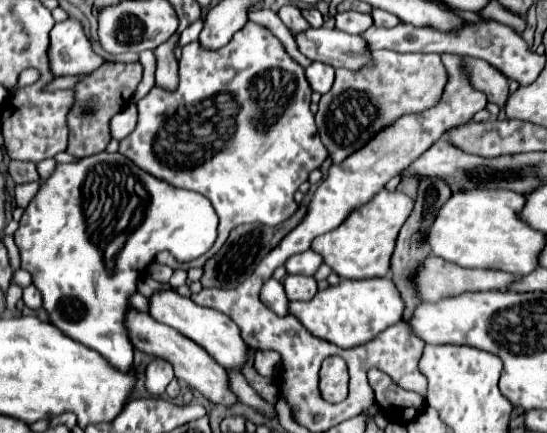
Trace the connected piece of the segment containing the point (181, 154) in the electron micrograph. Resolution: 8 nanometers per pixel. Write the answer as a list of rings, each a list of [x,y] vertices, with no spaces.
[[[248,21],[240,31],[234,33],[226,47],[212,53],[204,51],[198,41],[182,47],[180,87],[174,93],[162,93],[160,87],[154,87],[146,97],[136,101],[138,125],[134,133],[120,141],[118,151],[154,177],[160,177],[174,187],[198,191],[208,197],[216,215],[220,217],[220,225],[214,247],[202,257],[190,263],[178,263],[168,251],[162,251],[156,255],[158,263],[164,263],[172,269],[202,267],[212,255],[218,253],[234,227],[244,223],[276,227],[298,209],[294,201],[296,189],[308,179],[308,173],[318,169],[328,157],[328,151],[318,137],[314,113],[310,111],[310,95],[312,89],[306,81],[304,69],[286,53],[278,37],[262,25]]]

